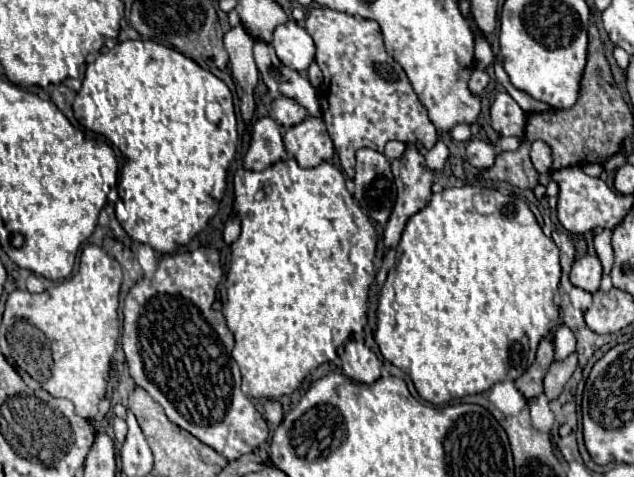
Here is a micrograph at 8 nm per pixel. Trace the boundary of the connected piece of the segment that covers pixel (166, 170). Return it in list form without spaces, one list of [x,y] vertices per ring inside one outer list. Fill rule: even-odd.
[[[124,41],[108,53],[98,55],[88,63],[82,89],[74,101],[78,123],[98,135],[104,135],[123,155],[123,165],[117,185],[115,213],[124,230],[134,241],[150,245],[158,253],[172,253],[188,245],[218,213],[220,199],[226,189],[226,173],[236,154],[239,140],[237,115],[232,93],[222,79],[202,69],[196,61],[184,57],[176,49],[154,41]],[[218,101],[224,117],[218,125],[206,119],[206,105]]]

